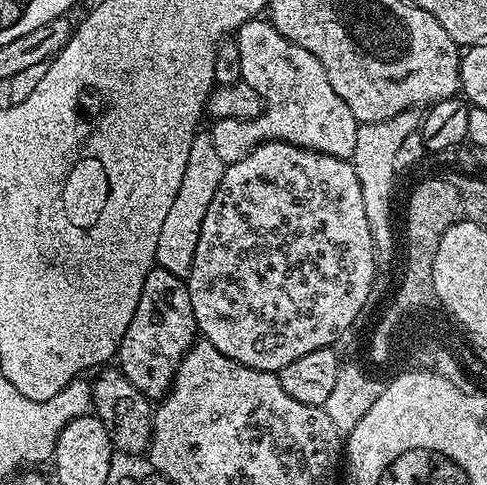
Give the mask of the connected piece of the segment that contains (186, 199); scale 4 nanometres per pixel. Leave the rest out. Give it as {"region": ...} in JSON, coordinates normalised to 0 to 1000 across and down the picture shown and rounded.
{"region":[[[407,270],[392,293],[392,309],[384,315],[376,377],[359,400],[359,416],[351,416],[351,433],[335,456],[335,474],[326,474],[326,507],[318,507],[320,551],[351,557],[351,565],[374,573],[386,571],[392,540],[400,540],[400,507],[409,499],[409,474],[417,468],[425,425],[433,425],[433,408],[441,408],[450,375],[458,375],[464,344],[458,326],[450,326],[441,293],[433,293],[427,270]]]}

